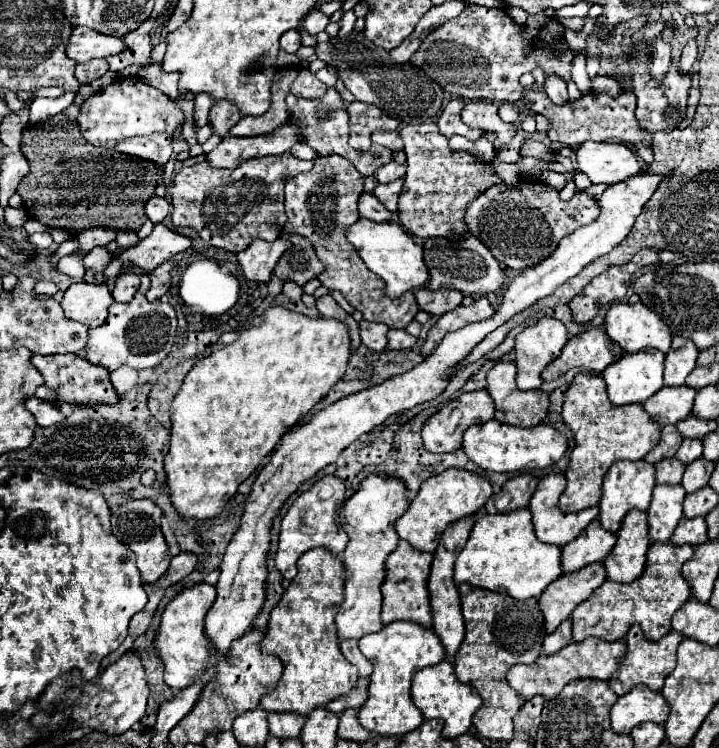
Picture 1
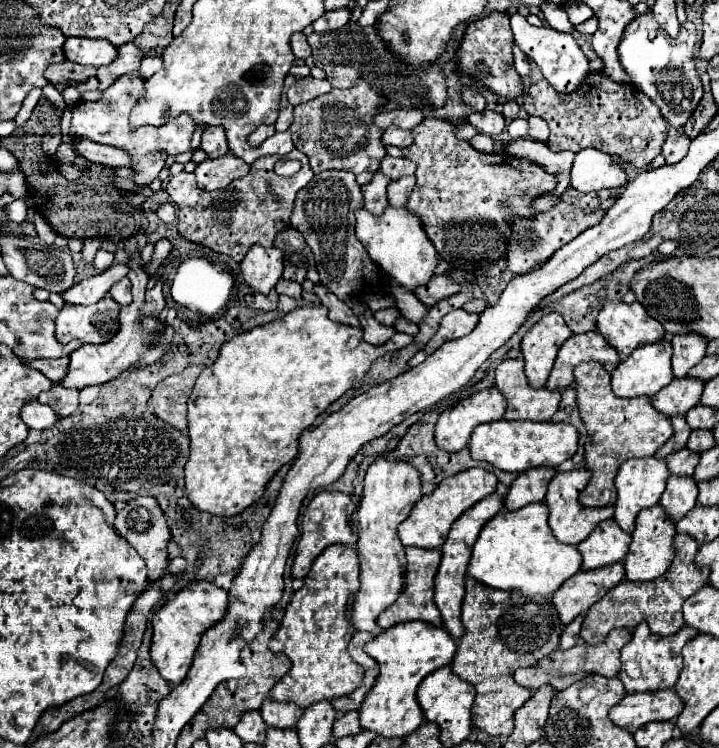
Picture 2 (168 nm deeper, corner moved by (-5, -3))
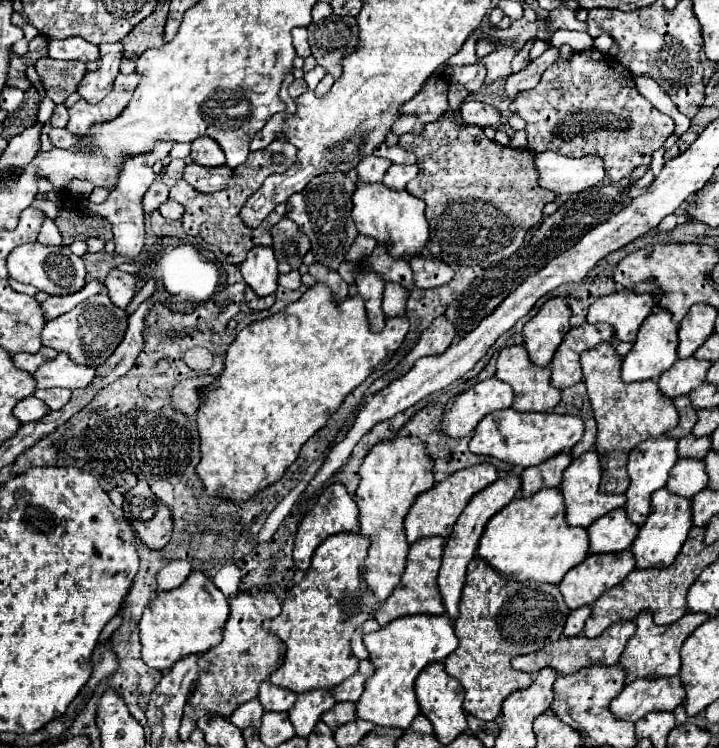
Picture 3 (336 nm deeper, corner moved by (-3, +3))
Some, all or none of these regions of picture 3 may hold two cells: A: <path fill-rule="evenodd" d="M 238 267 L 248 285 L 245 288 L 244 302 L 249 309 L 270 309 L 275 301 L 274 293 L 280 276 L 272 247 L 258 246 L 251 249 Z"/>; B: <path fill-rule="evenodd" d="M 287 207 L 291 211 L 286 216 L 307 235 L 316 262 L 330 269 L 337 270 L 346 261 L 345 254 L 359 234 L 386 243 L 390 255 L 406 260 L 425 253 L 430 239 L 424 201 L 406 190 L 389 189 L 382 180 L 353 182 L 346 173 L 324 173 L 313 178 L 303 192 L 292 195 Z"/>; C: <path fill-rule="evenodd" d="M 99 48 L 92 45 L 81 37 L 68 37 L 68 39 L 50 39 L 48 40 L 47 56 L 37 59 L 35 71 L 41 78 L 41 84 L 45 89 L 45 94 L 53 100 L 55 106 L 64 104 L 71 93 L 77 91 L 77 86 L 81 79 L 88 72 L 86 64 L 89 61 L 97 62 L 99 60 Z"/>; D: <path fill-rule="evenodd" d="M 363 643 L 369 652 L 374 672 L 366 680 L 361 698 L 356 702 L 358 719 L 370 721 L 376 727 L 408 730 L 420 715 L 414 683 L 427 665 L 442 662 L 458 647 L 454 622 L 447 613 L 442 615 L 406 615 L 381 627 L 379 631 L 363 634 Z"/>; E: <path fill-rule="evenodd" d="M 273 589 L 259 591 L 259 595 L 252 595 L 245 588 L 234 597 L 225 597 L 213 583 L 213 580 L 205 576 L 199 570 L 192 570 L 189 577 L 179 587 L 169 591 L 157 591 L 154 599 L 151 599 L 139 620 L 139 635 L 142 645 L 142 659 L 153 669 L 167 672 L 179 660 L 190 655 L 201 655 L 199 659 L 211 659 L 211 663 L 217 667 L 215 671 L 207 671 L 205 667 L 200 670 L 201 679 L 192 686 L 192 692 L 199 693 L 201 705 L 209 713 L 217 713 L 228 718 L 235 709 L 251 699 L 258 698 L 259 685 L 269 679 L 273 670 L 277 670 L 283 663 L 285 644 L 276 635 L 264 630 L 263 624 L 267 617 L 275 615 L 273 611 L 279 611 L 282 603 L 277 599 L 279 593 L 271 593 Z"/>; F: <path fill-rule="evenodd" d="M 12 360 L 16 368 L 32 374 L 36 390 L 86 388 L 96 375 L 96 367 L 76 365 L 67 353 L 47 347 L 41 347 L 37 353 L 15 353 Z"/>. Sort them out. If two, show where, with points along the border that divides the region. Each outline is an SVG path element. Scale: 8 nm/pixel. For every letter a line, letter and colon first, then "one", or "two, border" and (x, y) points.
A: two, border (248, 285), (258, 296), (273, 295)
B: two, border (355, 182), (351, 196), (351, 215), (352, 221), (360, 233)
C: two, border (47, 56), (57, 59), (81, 60), (84, 63)
D: one
E: two, border (228, 598), (229, 612), (224, 623), (221, 641), (213, 648), (200, 654)
F: two, border (58, 352), (54, 357), (45, 360), (31, 373)

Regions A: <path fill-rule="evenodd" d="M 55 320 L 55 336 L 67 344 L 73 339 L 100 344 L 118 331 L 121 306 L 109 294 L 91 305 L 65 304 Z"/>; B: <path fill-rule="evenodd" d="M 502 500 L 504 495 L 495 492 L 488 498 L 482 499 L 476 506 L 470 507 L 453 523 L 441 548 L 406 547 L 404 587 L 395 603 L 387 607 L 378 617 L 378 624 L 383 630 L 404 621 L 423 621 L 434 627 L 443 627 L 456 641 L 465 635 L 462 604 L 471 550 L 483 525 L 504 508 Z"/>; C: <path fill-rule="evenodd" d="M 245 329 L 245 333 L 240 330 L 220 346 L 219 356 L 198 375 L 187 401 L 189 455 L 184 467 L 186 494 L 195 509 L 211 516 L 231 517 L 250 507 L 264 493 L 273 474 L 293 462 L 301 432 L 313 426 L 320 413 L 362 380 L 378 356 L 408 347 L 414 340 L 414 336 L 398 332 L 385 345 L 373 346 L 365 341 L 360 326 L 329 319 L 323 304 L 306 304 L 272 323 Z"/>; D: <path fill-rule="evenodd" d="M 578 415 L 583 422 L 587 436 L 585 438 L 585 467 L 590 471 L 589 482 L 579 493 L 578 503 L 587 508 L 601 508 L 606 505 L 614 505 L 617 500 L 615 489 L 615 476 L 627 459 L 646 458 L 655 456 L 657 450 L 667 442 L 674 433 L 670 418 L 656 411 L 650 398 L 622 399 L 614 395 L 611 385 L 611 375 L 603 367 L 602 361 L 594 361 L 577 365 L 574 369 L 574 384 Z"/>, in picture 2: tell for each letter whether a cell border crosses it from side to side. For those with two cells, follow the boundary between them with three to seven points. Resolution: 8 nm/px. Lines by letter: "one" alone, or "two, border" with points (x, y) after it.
A: one
B: two, border (440, 548), (440, 560), (433, 577), (433, 600), (438, 608), (443, 626)
C: one
D: one

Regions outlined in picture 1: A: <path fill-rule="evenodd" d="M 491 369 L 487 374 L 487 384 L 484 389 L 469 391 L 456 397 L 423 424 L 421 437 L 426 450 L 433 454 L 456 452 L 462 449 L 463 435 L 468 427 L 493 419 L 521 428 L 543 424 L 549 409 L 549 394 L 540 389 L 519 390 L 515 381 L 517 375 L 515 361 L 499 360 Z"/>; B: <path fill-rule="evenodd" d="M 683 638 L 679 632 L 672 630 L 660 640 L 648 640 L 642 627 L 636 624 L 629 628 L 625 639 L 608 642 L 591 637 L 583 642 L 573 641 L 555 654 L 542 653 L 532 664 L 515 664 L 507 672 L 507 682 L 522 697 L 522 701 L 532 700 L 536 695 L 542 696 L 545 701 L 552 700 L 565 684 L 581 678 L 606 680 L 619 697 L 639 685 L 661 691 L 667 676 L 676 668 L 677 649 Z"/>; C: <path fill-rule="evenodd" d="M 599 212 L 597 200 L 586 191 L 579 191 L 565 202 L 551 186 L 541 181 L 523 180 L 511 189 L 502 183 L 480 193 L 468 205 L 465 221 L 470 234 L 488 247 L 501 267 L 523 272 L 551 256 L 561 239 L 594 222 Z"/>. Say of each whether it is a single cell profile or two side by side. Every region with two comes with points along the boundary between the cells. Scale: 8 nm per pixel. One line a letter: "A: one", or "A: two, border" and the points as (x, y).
A: two, border (484, 389), (489, 393), (494, 404), (495, 418)
B: two, border (625, 639), (625, 652), (618, 660), (617, 668), (607, 681)
C: one

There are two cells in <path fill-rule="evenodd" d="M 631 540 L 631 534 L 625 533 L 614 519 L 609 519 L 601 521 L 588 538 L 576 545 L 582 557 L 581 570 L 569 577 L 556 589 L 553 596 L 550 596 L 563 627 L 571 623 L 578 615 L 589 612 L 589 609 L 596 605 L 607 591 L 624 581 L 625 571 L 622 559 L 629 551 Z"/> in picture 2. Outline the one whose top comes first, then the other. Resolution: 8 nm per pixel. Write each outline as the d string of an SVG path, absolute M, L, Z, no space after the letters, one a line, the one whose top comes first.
M614 519L601 521L588 538L576 545L582 557L581 570L622 562L629 551L631 540L631 534L625 533Z
M617 562L597 569L580 570L569 577L550 596L562 626L589 612L607 591L624 581L624 574L623 563Z

